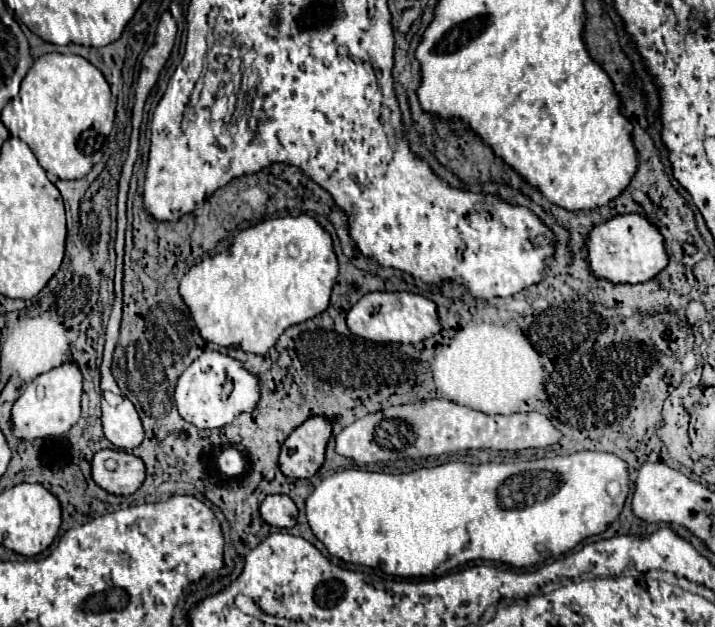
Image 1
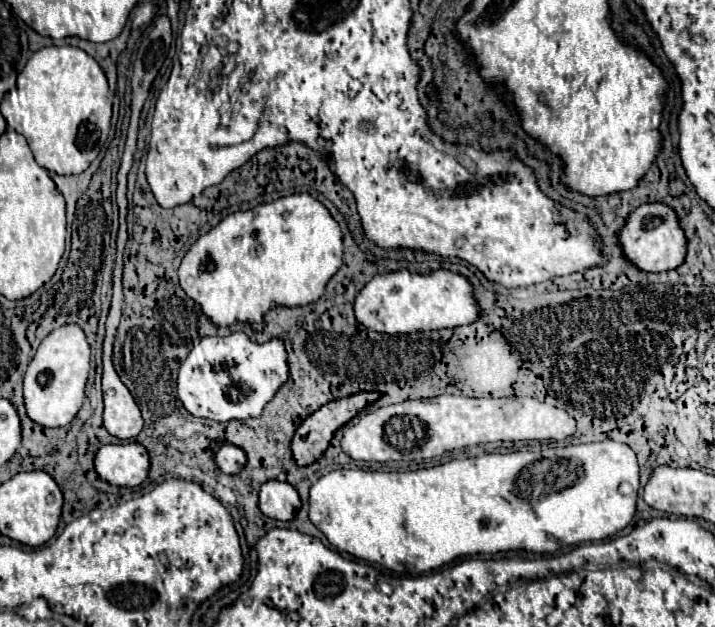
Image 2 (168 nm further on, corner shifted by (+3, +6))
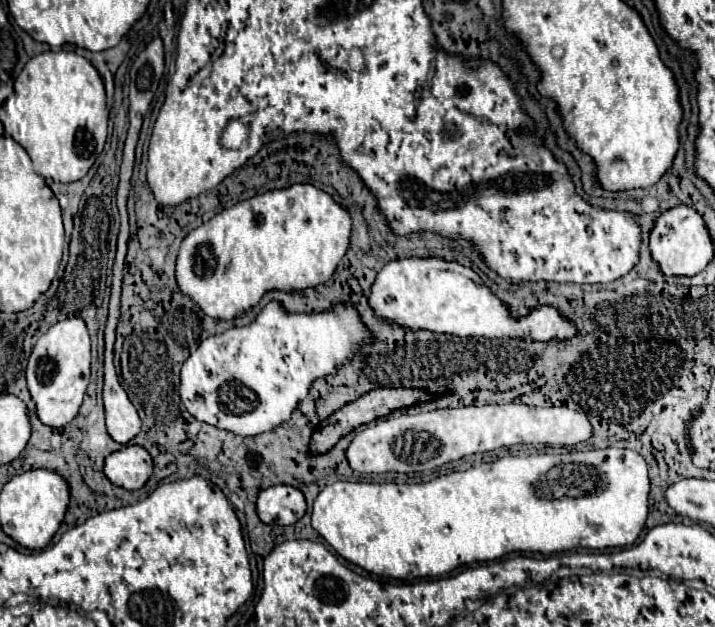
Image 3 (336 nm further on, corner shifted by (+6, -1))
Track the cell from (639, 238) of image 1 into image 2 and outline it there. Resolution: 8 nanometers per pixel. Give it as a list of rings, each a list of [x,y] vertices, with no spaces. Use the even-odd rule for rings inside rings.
[[[643,204],[631,212],[629,220],[619,232],[619,240],[625,256],[645,272],[663,272],[673,270],[685,262],[687,254],[687,236],[679,226],[679,218],[673,208],[667,204]]]

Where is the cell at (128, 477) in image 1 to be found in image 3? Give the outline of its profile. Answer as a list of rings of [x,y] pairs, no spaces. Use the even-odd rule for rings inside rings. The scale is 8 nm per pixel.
[[[128,445],[106,457],[104,475],[122,489],[140,489],[152,475],[152,457],[144,447]]]

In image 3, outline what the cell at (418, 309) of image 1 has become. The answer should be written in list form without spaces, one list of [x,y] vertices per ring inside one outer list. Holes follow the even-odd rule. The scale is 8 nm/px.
[[[408,257],[408,259],[396,259],[390,261],[378,275],[376,281],[370,289],[368,297],[370,307],[374,313],[384,319],[388,325],[400,325],[412,331],[426,329],[434,333],[448,333],[448,335],[460,335],[460,337],[522,337],[522,339],[534,339],[534,341],[548,341],[548,339],[568,339],[574,335],[572,323],[562,319],[554,307],[542,305],[536,311],[532,311],[528,317],[522,319],[512,319],[506,311],[506,307],[500,303],[500,299],[482,283],[482,279],[472,271],[466,269],[458,263],[446,263],[442,259],[418,259],[418,257]]]

